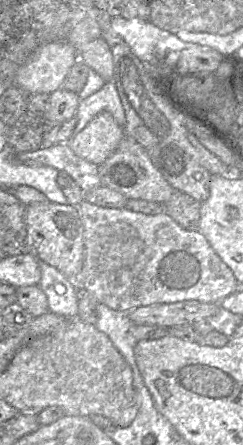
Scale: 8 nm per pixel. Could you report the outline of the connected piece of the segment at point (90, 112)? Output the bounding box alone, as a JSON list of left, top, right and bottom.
[73,81,125,136]

